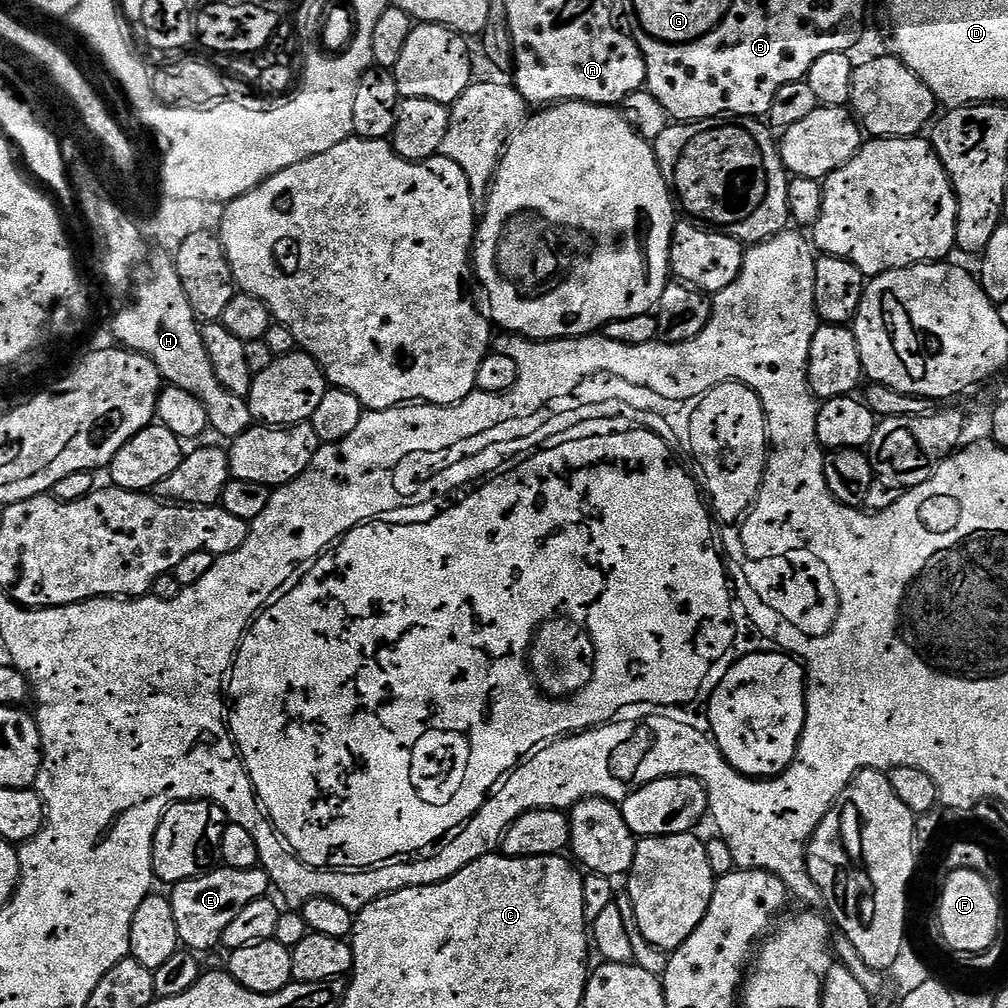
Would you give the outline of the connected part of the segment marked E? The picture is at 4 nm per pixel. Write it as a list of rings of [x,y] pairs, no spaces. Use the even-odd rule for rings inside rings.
[[[223,866],[213,867],[193,880],[183,880],[171,889],[170,899],[174,910],[174,922],[178,926],[181,945],[196,954],[207,948],[217,947],[222,930],[230,926],[231,920],[250,902],[265,899],[270,892],[268,873],[257,866],[250,870],[234,870]]]

